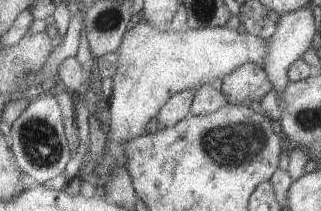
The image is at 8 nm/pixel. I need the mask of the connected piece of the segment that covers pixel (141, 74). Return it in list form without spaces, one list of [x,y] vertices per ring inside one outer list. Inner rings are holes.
[[[145,21],[127,31],[118,49],[118,67],[112,79],[114,87],[108,101],[111,132],[106,141],[103,160],[93,173],[97,192],[104,193],[102,188],[111,181],[115,167],[127,169],[127,153],[123,144],[146,134],[149,123],[174,94],[197,90],[216,77],[224,82],[225,77],[248,62],[257,63],[265,69],[268,50],[267,38],[227,26],[188,28],[186,31],[174,32],[171,29],[156,29]]]

